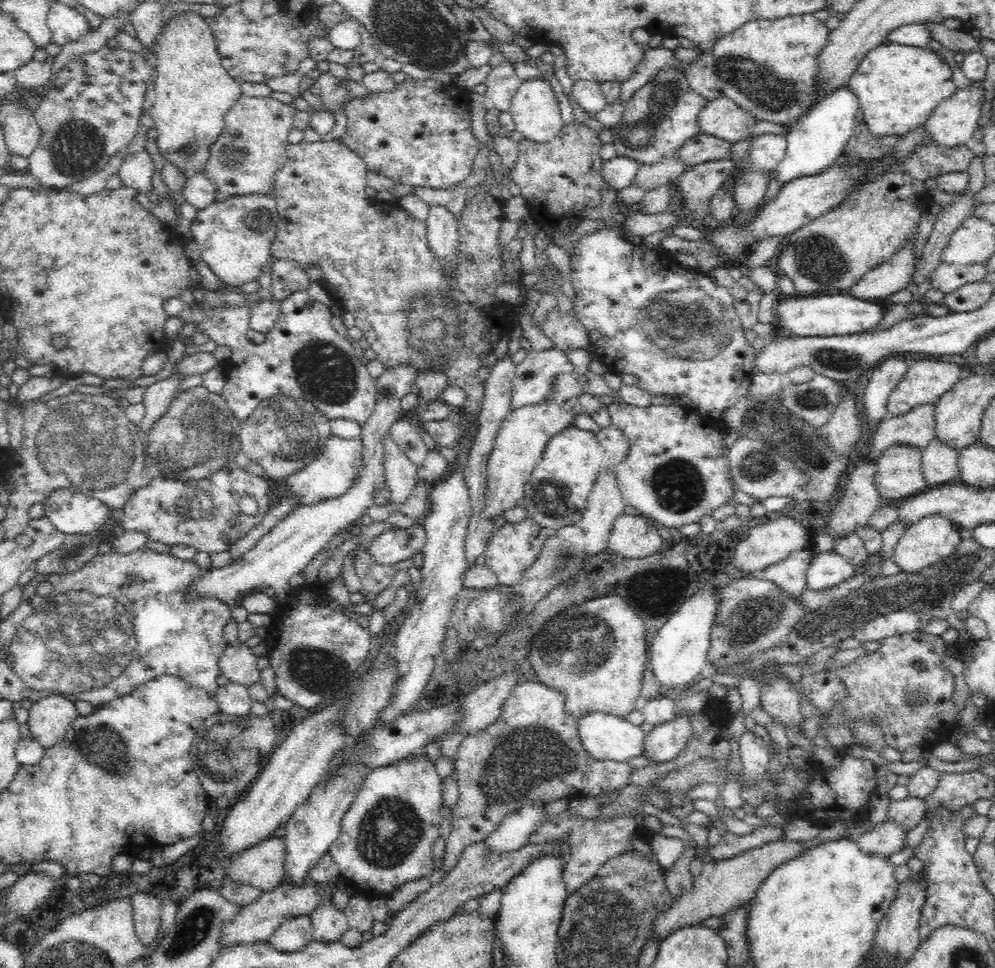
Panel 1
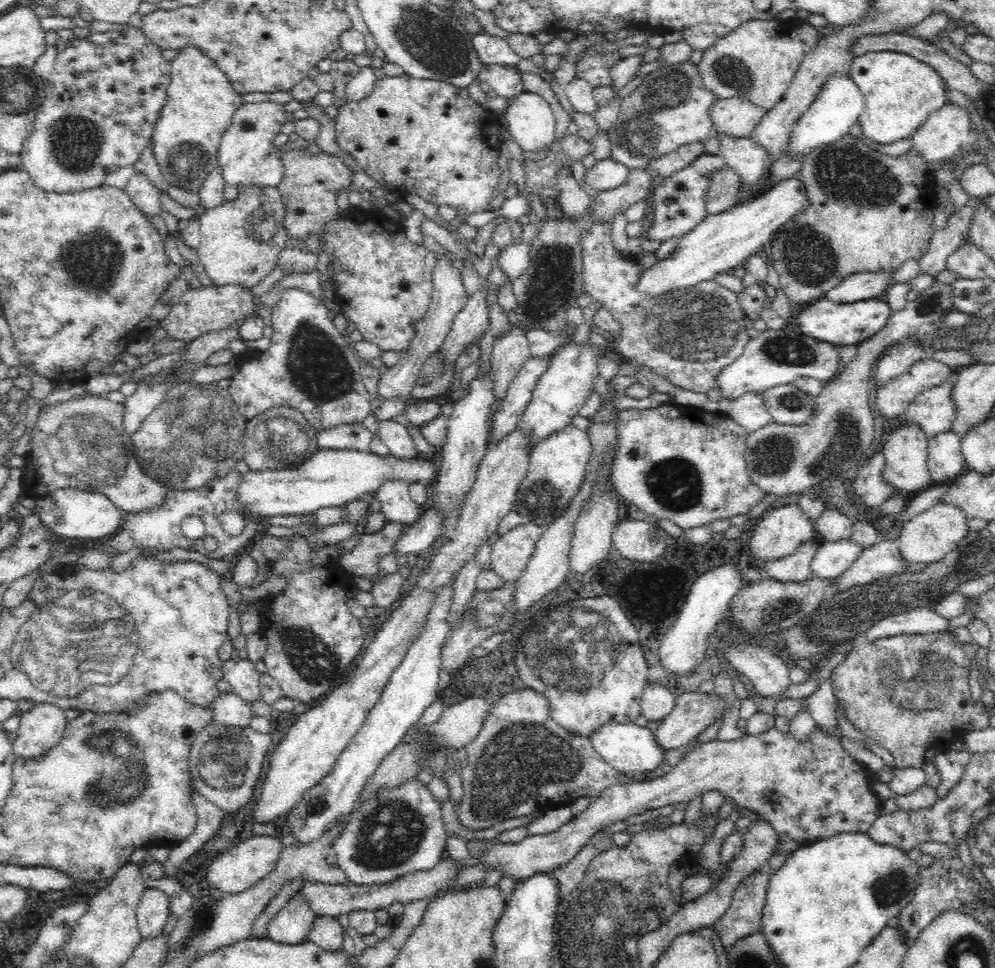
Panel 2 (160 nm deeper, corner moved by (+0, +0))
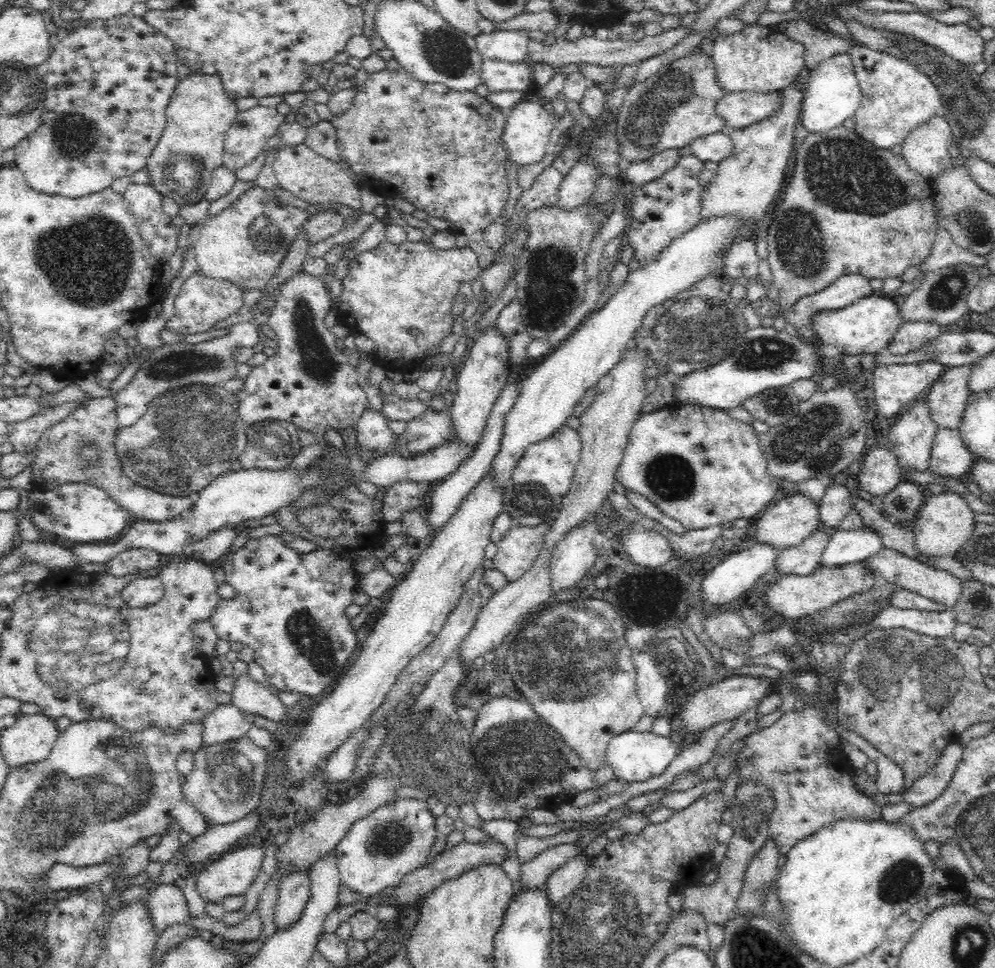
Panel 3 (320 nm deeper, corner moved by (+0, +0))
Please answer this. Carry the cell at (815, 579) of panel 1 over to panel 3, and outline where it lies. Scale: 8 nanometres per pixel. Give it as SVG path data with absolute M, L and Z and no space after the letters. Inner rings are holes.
M862 524L856 530L842 530L831 536L823 550L821 564L824 567L840 567L865 561L884 548L877 530Z

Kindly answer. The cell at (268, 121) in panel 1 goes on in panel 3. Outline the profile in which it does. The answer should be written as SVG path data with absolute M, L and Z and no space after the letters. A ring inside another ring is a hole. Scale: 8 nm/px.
M256 105L246 111L240 111L225 134L223 166L235 172L242 166L250 164L252 160L262 153L262 148L275 135L276 128L282 122L284 122L284 115L280 115L275 108Z

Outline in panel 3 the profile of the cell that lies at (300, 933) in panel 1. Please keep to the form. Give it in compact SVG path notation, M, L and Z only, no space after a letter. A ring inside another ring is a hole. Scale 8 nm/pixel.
M294 870L279 882L274 922L279 930L298 920L310 896L308 870Z

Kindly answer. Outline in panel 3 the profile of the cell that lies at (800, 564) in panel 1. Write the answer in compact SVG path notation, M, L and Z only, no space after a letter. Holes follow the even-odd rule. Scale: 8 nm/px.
M816 530L798 546L782 549L776 569L785 575L807 576L820 566L823 550L831 539L828 533Z

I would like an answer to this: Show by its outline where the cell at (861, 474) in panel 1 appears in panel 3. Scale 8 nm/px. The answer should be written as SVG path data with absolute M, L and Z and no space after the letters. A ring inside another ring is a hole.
M882 446L868 448L863 457L859 474L855 477L858 486L872 496L890 492L901 482L902 474L893 454Z

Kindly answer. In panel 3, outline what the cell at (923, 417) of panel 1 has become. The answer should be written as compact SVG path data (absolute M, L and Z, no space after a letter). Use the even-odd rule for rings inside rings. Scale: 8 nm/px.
M977 362L969 363L964 367L954 367L942 373L942 376L930 387L930 393L925 397L932 421L940 429L956 429L962 421L964 410L969 403L969 386L967 382Z

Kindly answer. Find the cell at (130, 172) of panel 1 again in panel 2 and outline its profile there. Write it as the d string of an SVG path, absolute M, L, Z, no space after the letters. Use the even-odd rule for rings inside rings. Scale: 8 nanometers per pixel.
M144 174L131 175L124 191L150 223L154 217L161 217L164 210L160 203L160 191L148 182Z

